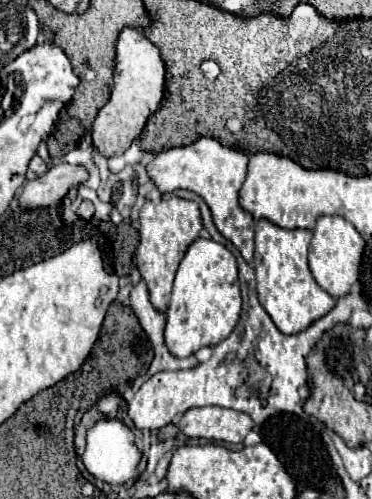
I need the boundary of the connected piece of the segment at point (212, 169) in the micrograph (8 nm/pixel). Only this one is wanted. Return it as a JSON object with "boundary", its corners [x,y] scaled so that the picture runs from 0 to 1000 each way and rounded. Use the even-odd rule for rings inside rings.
{"boundary":[[[538,275],[516,291],[430,303],[387,335],[430,387],[462,387],[473,379],[505,379],[532,387],[559,407],[581,459],[613,483],[624,483],[624,491],[645,503],[661,527],[677,531],[683,527],[683,439],[640,411],[640,399],[634,399],[661,359],[661,331],[667,331],[667,311],[656,303],[613,299],[586,279],[570,279],[570,275]]]}

